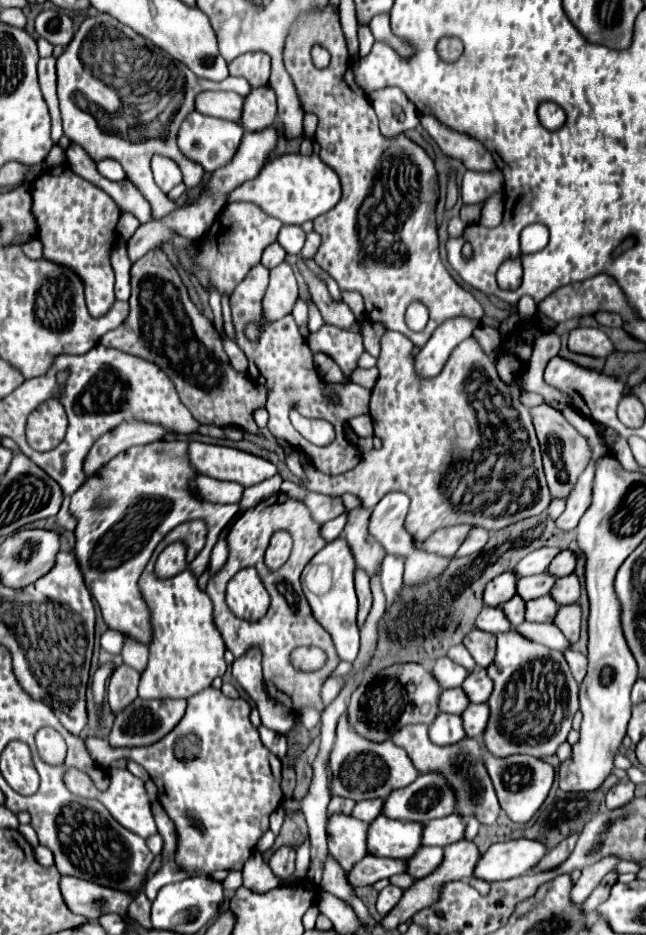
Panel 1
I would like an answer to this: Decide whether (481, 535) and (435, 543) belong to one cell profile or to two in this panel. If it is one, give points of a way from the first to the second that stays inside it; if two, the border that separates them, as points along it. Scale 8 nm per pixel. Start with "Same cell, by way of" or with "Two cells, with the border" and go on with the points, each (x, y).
Two cells, with the border (455, 557), (456, 552), (458, 552), (460, 546), (462, 546), (462, 544), (464, 543), (464, 540), (467, 540), (468, 534), (475, 527)

